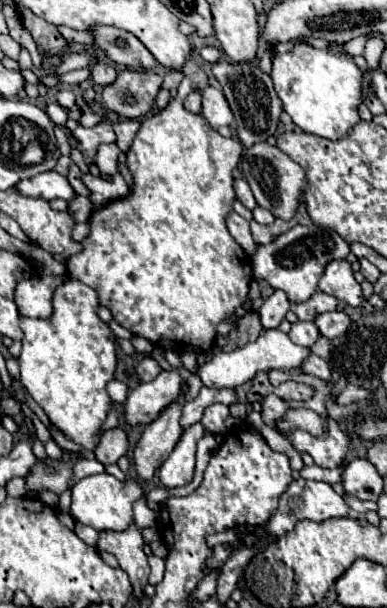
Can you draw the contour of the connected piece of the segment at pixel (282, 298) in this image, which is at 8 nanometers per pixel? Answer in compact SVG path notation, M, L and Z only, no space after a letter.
M276 290L266 302L264 306L258 310L260 312L260 320L264 328L278 328L280 322L286 318L286 312L290 308L290 302L286 298L286 294L282 294L280 290Z

